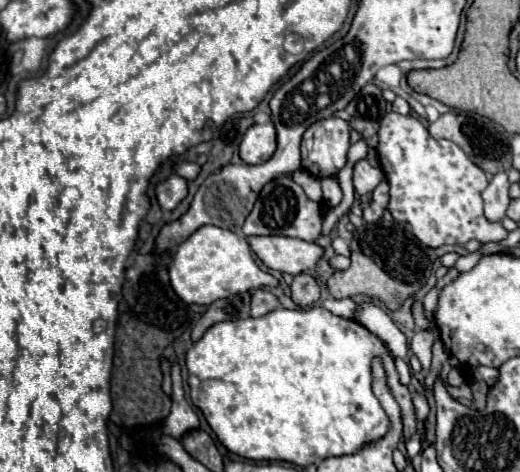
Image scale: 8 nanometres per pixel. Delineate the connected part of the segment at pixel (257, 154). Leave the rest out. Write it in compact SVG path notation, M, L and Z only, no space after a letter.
M254 124L240 142L240 158L244 164L262 164L276 150L276 130L270 124Z

